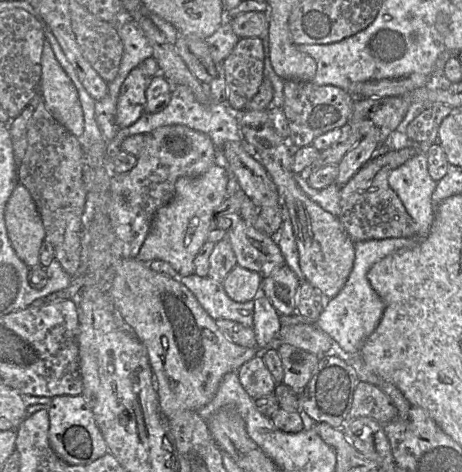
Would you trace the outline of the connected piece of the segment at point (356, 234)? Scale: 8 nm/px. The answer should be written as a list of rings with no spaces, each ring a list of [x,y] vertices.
[[[412,144],[399,150],[375,155],[341,186],[341,211],[337,218],[354,243],[372,239],[408,238],[415,234],[415,223],[397,194],[389,186],[388,175],[418,152],[419,146]]]

